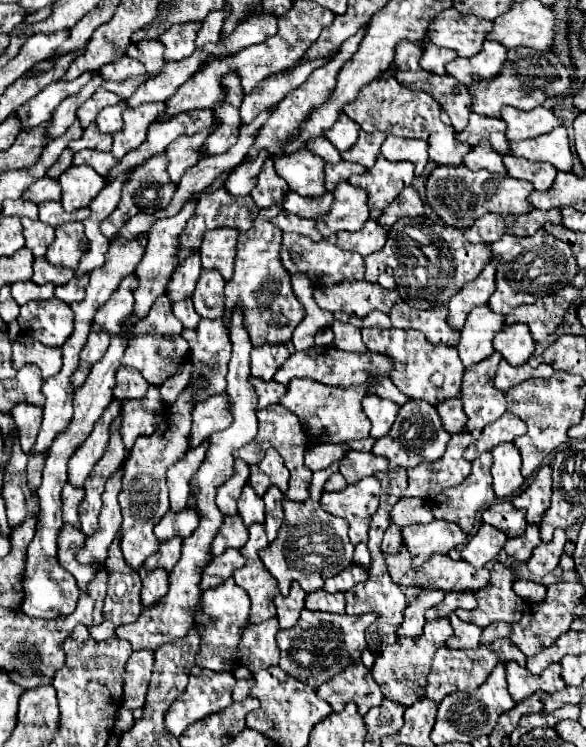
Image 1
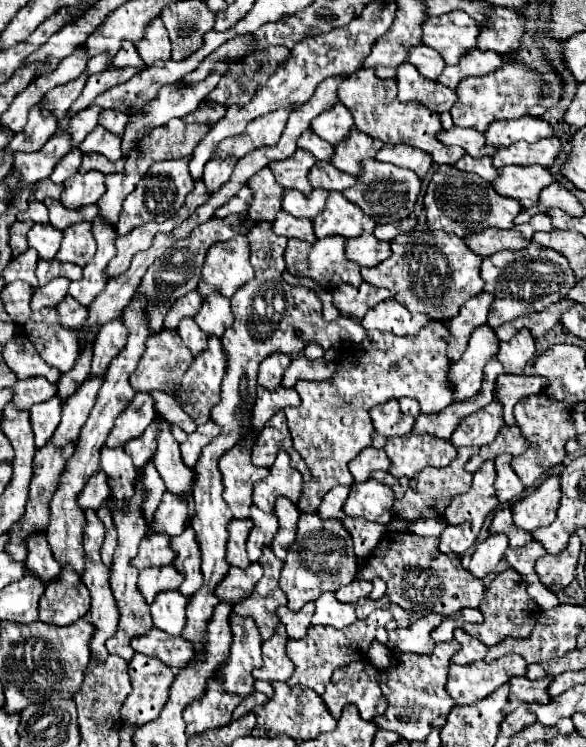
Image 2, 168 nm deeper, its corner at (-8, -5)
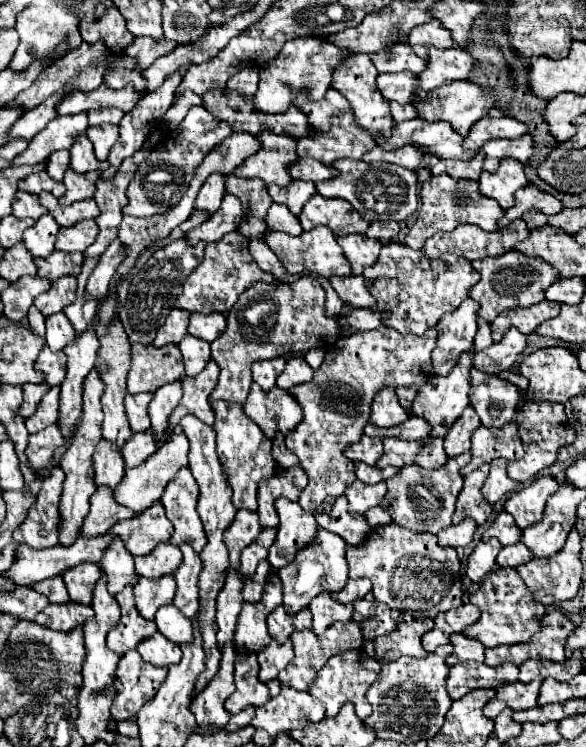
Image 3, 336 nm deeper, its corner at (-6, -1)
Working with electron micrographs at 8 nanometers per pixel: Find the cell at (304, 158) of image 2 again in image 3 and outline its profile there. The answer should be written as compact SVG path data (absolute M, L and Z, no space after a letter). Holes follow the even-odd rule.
M265 131L257 135L261 141L261 151L245 159L245 163L235 171L241 177L259 177L267 185L277 183L279 187L287 187L293 183L293 177L289 173L291 163L297 161L295 139L289 139L289 135L275 135L273 131Z

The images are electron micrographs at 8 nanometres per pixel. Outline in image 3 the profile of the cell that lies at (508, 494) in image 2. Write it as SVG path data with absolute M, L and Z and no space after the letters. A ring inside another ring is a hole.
M493 459L491 461L491 471L489 471L481 491L483 491L483 497L491 505L495 505L499 499L503 499L505 495L513 493L517 485L519 483L509 479L509 475L507 475L507 461L505 459Z

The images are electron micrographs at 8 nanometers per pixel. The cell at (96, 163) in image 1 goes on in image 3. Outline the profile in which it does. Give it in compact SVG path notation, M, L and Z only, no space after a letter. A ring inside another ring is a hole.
M85 135L75 139L73 147L69 149L71 153L71 169L77 173L87 173L87 171L101 171L101 161L93 155L93 143Z

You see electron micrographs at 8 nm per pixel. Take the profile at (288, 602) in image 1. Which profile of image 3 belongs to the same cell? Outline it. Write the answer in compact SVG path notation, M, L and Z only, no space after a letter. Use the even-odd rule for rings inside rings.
M277 607L275 611L269 613L267 625L269 625L269 633L273 639L287 641L293 631L311 629L311 611L305 607L303 611L291 615L283 607Z

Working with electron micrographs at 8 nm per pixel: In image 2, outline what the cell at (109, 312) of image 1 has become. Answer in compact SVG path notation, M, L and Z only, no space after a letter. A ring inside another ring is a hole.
M115 319L99 329L99 335L93 345L93 361L91 361L91 377L105 377L107 367L115 355L127 343L127 329L121 319Z

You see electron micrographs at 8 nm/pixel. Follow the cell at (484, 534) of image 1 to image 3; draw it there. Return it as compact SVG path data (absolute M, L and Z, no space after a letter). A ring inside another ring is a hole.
M489 539L487 543L477 543L477 547L473 549L473 553L467 559L467 577L471 581L481 581L487 573L491 573L491 569L495 567L495 557L501 549L499 539Z

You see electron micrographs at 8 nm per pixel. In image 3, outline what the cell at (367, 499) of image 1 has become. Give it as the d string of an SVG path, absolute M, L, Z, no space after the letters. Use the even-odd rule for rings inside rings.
M359 479L353 481L353 487L349 487L349 491L345 491L347 499L349 499L349 511L353 513L365 513L377 505L381 505L381 501L385 499L387 487L385 483L377 483L377 485L367 485L361 483Z

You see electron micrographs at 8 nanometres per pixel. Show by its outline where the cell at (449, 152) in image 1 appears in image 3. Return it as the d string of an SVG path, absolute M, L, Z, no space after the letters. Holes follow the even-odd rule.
M359 53L359 55L353 55L353 57L345 59L343 67L339 67L333 73L333 89L337 89L339 93L343 93L347 97L347 101L351 103L351 111L355 115L355 121L361 125L361 129L365 129L373 139L377 139L381 135L385 139L389 139L395 121L391 117L389 101L377 89L377 75L379 73L377 73L371 57L365 55L365 53Z

